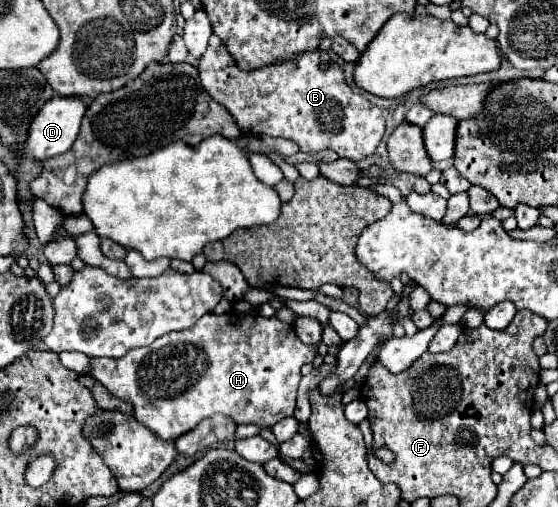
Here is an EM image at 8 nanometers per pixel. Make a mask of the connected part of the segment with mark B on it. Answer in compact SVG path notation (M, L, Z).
M211 35L209 47L199 59L197 69L207 93L227 107L245 133L291 139L303 153L333 149L339 157L351 161L361 161L373 155L383 139L385 119L381 109L371 105L345 83L341 67L327 51L305 51L289 61L243 71L235 65L235 59L229 55L221 39Z

